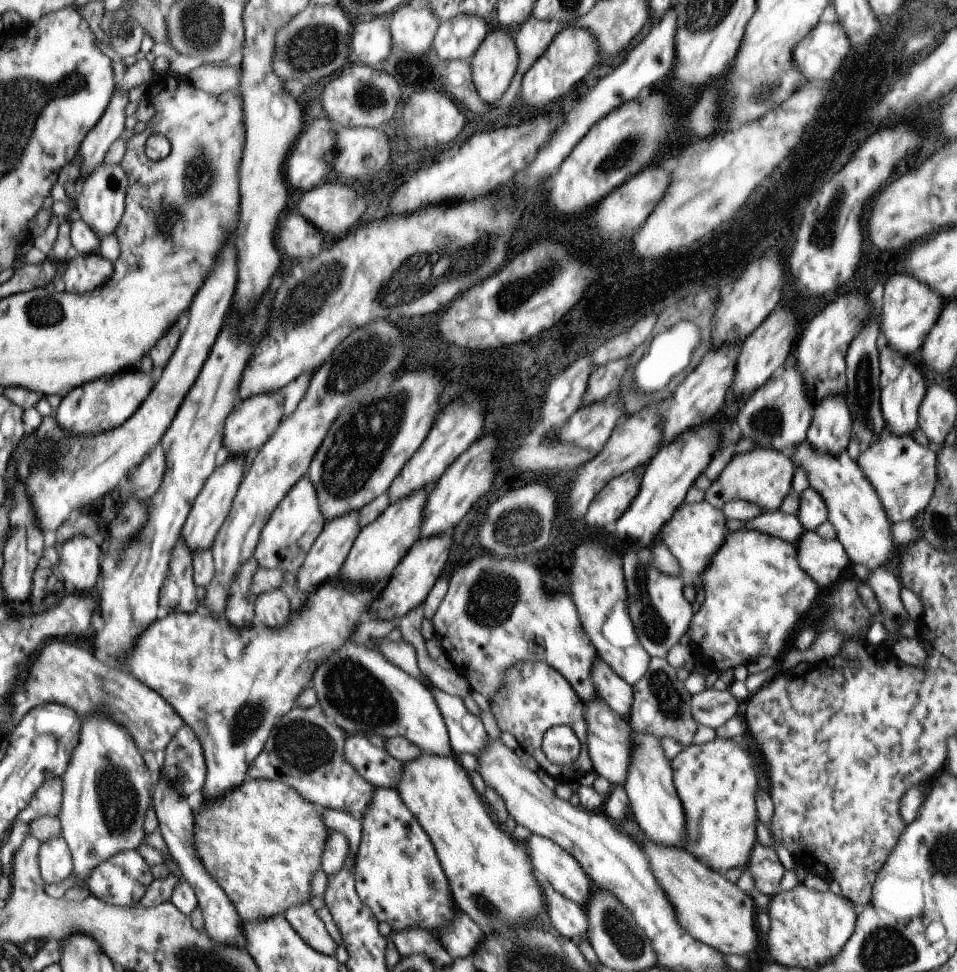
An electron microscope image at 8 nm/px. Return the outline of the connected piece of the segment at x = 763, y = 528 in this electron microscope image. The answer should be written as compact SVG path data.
M779 510L762 513L751 520L743 521L742 529L757 530L793 546L806 531L799 525L796 514L783 514Z

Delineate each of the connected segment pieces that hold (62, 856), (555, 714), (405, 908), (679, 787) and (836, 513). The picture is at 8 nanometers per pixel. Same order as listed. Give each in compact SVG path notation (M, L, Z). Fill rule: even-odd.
M62 838L50 839L40 844L37 863L45 884L61 883L72 872L70 851Z
M519 661L512 664L512 666L508 666L504 670L504 675L502 676L502 688L499 687L494 692L491 700L489 700L489 704L491 714L493 714L493 718L500 732L509 732L511 736L514 736L519 747L529 754L538 766L555 781L562 781L566 783L579 782L579 778L592 768L586 747L586 722L584 719L584 710L581 698L576 695L576 692L566 681L566 678L563 675L560 675L556 670L553 670L553 668L551 668L546 662ZM553 725L569 726L569 728L571 728L571 730L575 733L575 736L580 744L580 751L577 758L573 762L570 762L569 765L565 765L561 768L557 765L551 764L541 750L543 733Z
M393 787L373 788L371 798L366 804L366 809L359 818L361 824L360 841L358 844L358 851L355 854L353 861L353 878L356 893L358 894L359 900L361 900L361 902L376 916L378 922L387 922L387 924L389 924L391 932L408 930L407 928L419 926L421 928L425 928L425 930L427 930L432 937L438 940L440 930L447 923L452 923L452 916L459 910L455 908L454 900L452 899L446 876L444 875L443 869L439 864L433 845L431 844L427 834L425 834L425 831L421 828L421 826L419 826L417 820L415 820L415 817L409 812L409 810L407 810L407 807L403 804L403 802L401 802L399 793Z
M716 737L704 744L689 744L683 747L679 754L670 760L670 767L672 783L686 820L684 849L714 872L723 873L731 868L740 870L745 868L749 852L756 842L757 822L755 792L757 792L758 782L755 764L749 753L741 747L740 742Z
M805 438L796 447L792 448L790 460L795 469L801 468L805 472L808 486L823 498L827 510L827 521L833 526L836 540L841 544L845 555L850 561L849 565L859 564L859 566L865 566L867 572L871 572L871 570L875 570L879 566L885 566L886 560L893 556L893 552L898 552L898 547L891 542L891 536L889 536L891 534L889 532L891 520L887 520L885 508L881 506L874 488L869 484L858 464L847 455L847 451L843 449L838 455L830 456L829 453L813 448Z

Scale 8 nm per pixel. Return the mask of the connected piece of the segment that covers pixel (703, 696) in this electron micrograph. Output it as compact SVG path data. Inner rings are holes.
M704 689L690 695L690 713L693 720L713 730L722 726L737 713L739 701L735 700L729 689L719 692Z

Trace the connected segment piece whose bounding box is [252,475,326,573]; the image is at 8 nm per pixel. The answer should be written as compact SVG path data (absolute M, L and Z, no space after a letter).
M303 475L285 493L265 521L252 554L257 566L296 573L325 522L318 509L315 489L311 481Z

